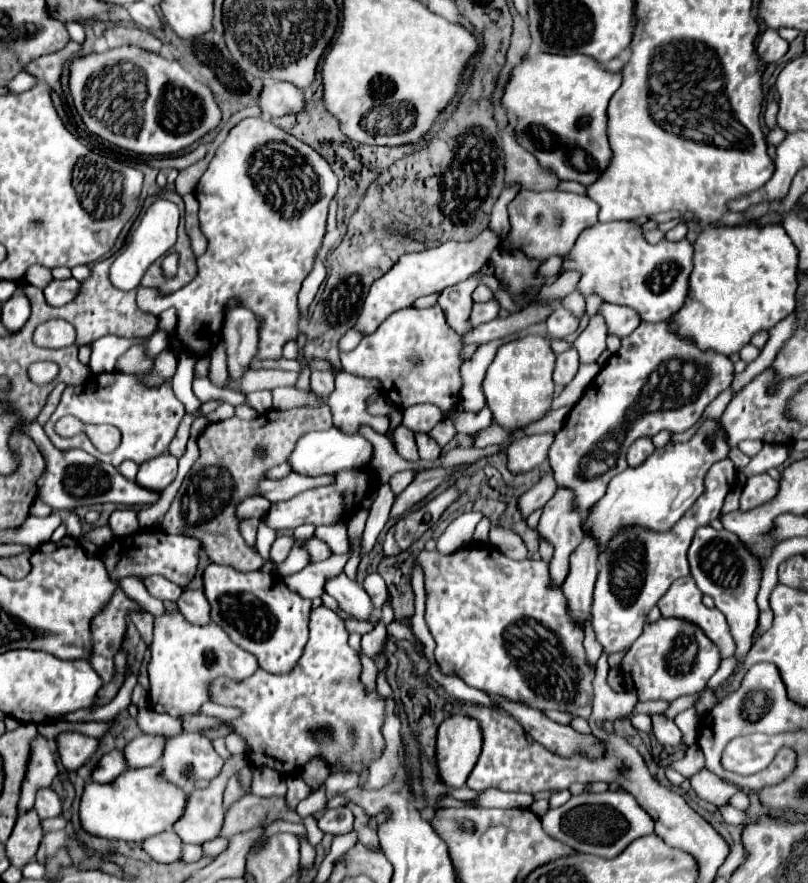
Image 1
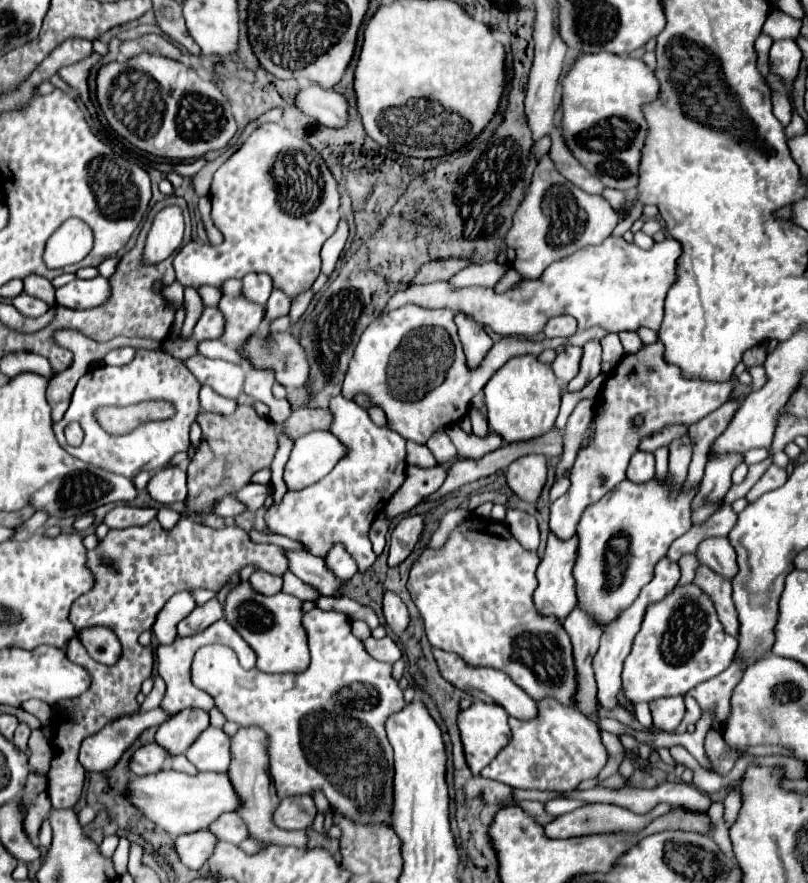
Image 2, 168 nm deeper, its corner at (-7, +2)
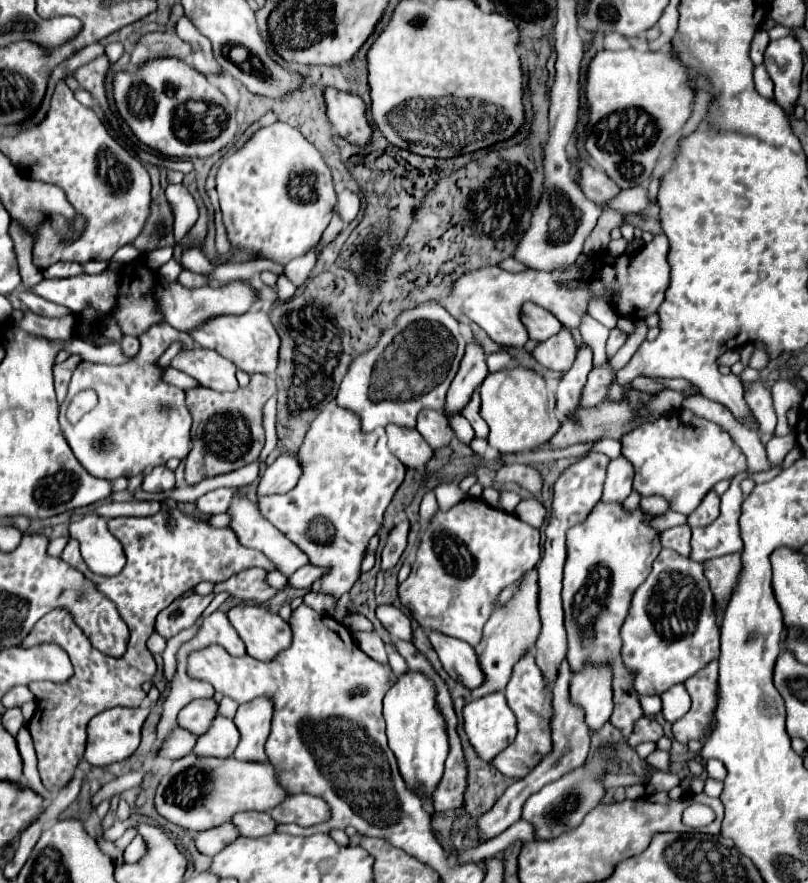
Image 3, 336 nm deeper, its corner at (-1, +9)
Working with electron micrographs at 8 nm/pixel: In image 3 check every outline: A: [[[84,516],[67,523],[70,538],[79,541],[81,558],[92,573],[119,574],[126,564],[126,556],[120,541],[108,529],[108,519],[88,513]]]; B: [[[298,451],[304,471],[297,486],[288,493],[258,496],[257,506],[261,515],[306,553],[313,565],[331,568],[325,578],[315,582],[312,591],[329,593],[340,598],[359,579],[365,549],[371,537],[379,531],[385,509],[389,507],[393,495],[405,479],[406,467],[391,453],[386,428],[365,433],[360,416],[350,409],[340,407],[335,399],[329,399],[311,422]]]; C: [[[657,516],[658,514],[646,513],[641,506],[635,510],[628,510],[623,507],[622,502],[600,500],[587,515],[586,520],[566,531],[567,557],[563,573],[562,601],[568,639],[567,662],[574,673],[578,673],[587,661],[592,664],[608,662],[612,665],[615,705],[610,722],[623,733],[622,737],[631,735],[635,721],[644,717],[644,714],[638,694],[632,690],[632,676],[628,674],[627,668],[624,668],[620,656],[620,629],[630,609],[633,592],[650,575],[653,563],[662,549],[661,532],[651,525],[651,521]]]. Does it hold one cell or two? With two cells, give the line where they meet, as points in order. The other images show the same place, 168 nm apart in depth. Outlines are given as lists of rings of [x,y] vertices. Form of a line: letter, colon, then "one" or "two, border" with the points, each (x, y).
A: one
B: one
C: one

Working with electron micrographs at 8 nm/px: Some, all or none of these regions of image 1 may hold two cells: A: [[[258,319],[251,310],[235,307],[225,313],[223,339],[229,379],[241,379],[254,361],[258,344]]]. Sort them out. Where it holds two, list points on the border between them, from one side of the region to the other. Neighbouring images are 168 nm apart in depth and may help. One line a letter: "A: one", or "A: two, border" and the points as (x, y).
A: one

